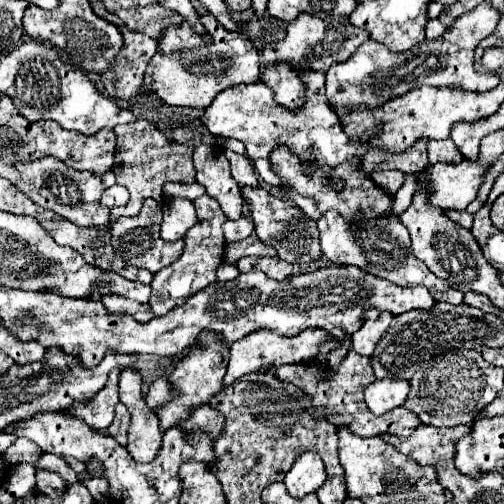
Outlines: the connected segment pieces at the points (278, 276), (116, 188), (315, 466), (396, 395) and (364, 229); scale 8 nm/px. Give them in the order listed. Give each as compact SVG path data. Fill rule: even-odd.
M242 257L236 265L238 265L240 273L248 273L252 269L258 269L276 281L282 281L282 279L288 279L288 277L300 273L298 265L286 263L280 257Z
M112 185L112 187L108 187L106 191L104 191L104 195L102 195L102 205L106 205L106 207L116 207L116 205L126 205L128 203L128 189L126 187L122 187L122 185Z
M306 451L296 459L294 467L288 471L284 483L292 497L300 499L310 493L316 493L326 481L324 463L320 463L318 455L312 455L312 451Z
M382 379L366 387L366 405L374 415L384 415L406 401L410 387L404 379Z
M326 211L318 219L322 253L328 261L336 265L356 265L362 271L370 271L376 277L398 283L400 287L424 285L434 301L446 301L452 305L460 305L464 293L452 289L444 279L432 275L432 271L410 253L410 235L408 229L400 223L396 215L380 215L380 217L364 217L362 213L352 219L344 219L336 211Z

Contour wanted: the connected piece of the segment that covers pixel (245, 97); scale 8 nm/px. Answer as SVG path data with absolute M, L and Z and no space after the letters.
M312 71L302 75L304 75L304 87L308 91L304 111L290 113L284 111L282 107L276 107L272 99L272 91L268 91L264 83L252 83L252 85L232 87L216 95L214 103L204 111L200 119L212 135L224 135L242 141L246 145L246 155L252 161L260 157L268 159L276 147L286 145L294 155L298 155L306 175L312 175L316 167L324 167L324 165L338 167L346 163L348 157L364 157L368 145L352 143L348 135L340 131L340 121L336 119L336 113L332 111L326 99L324 73Z

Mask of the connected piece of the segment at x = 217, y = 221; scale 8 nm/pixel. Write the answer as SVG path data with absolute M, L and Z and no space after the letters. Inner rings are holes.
M202 195L200 199L196 199L194 205L196 205L196 213L198 213L198 223L184 237L184 243L186 243L184 253L180 255L180 259L176 263L160 269L152 279L150 307L152 307L154 315L158 315L158 317L162 317L170 309L182 305L186 297L192 297L194 293L198 293L204 287L208 287L210 283L214 283L216 281L216 269L224 261L226 239L222 233L222 225L228 221L228 217L220 209L220 205L208 195ZM158 297L168 297L168 299L158 299Z

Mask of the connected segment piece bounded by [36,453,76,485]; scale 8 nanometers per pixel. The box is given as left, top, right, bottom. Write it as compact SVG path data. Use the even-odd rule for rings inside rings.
M42 453L42 457L40 457L40 461L38 461L36 467L44 467L44 469L48 469L48 471L56 471L56 473L64 475L64 481L66 481L68 485L76 483L76 473L74 473L74 469L72 469L60 455Z

